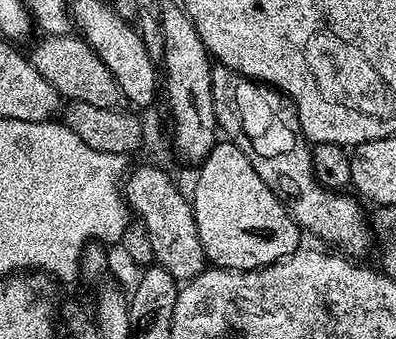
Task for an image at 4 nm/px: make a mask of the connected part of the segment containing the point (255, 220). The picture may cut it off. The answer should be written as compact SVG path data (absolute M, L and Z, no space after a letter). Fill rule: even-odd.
M230 139L216 140L215 146L209 151L209 155L203 158L198 169L199 178L195 181L195 197L193 193L195 218L197 219L197 231L201 235L201 245L205 247L205 255L212 266L221 269L241 269L244 271L249 269L264 269L266 265L272 265L274 261L283 261L291 253L295 252L296 249L300 248L301 241L299 241L299 236L301 236L301 230L299 225L291 218L291 213L284 207L277 194L265 183L265 179L261 179L261 175L257 175L257 171L253 171L253 163L249 163L245 151L238 149L234 141Z

